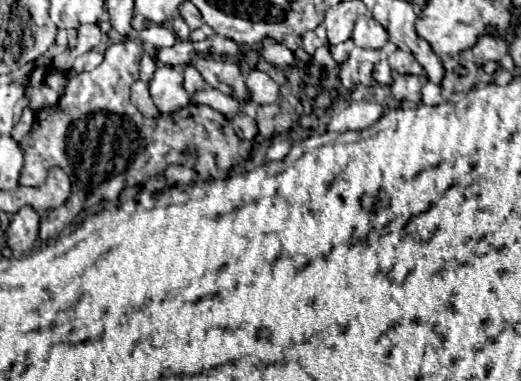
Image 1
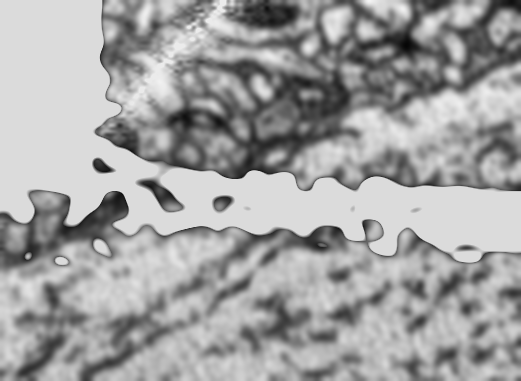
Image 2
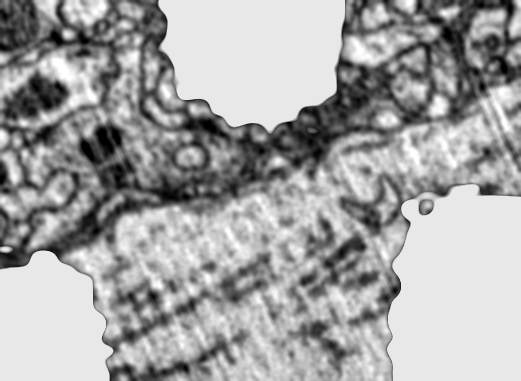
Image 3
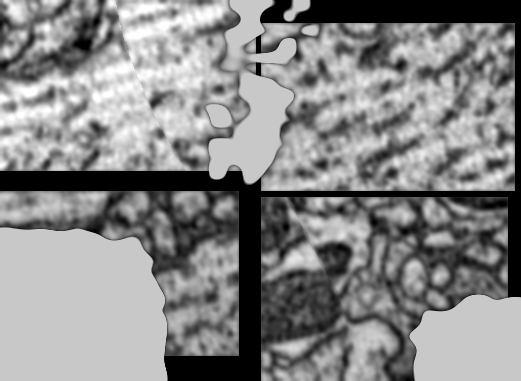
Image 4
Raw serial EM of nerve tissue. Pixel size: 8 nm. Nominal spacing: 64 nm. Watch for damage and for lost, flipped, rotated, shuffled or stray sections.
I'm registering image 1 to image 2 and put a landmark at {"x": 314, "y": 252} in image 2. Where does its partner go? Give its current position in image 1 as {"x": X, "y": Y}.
{"x": 295, "y": 274}

